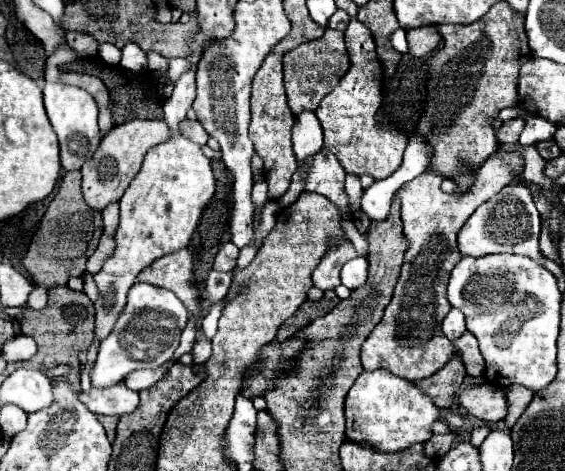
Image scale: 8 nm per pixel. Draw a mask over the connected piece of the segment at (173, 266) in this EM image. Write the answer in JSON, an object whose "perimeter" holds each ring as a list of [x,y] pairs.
{"perimeter":[[[187,249],[157,259],[149,269],[143,269],[137,281],[149,281],[151,285],[173,291],[191,315],[199,315],[199,295],[193,285],[193,257]]]}

